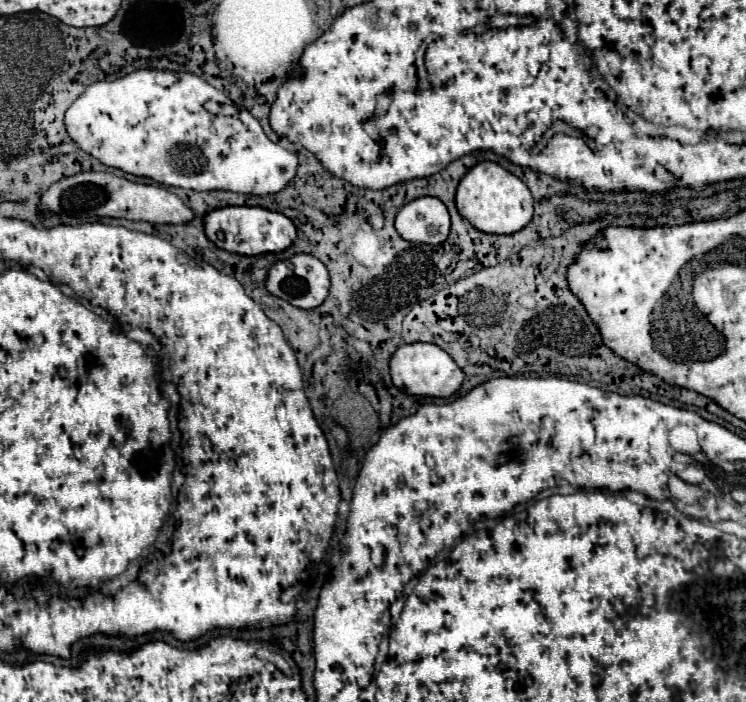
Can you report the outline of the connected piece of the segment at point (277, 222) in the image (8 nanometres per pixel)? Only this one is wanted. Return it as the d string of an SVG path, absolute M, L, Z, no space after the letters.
M226 206L212 210L204 218L206 236L222 250L242 254L242 256L258 256L268 252L282 252L292 246L296 240L296 224L280 212L272 212L260 206Z

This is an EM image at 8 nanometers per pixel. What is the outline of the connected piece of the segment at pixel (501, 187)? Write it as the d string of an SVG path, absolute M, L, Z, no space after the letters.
M480 162L468 170L468 174L458 184L456 206L462 218L488 234L514 234L522 230L534 214L528 186L496 162Z

